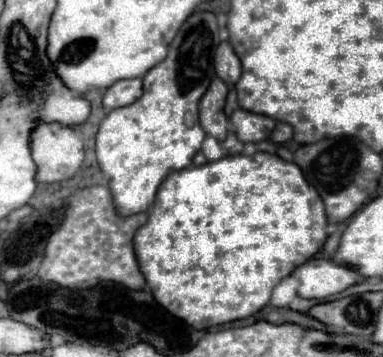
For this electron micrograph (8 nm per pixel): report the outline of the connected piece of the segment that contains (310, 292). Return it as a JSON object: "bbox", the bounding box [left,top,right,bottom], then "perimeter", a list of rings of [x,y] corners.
{"bbox":[293,258,361,300],"perimeter":[[[311,258],[295,268],[293,278],[297,280],[297,294],[301,298],[323,300],[335,296],[361,280],[361,274],[349,266],[335,264],[327,258]]]}

